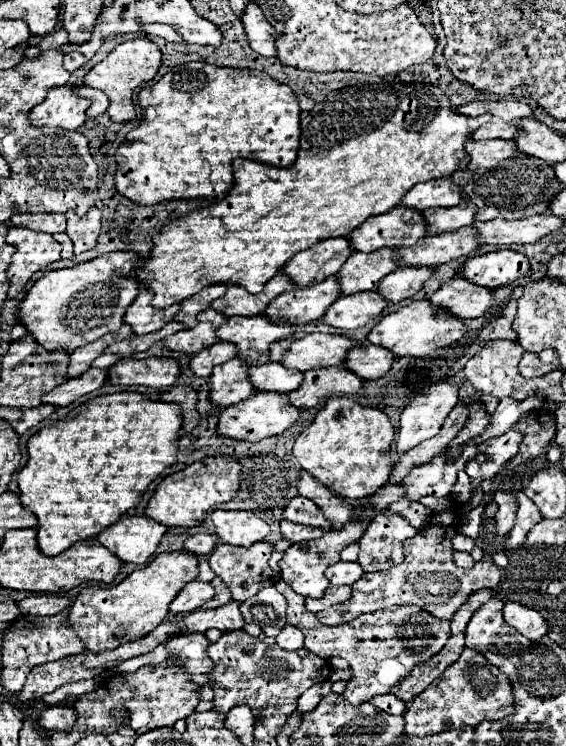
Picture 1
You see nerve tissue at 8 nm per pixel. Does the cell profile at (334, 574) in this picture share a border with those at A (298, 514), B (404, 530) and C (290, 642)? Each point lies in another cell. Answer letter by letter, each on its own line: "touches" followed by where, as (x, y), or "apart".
A: apart
B: touches (360, 565)
C: apart

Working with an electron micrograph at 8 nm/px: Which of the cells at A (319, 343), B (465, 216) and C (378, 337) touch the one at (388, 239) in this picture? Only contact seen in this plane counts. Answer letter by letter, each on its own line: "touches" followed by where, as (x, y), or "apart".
A: apart
B: touches (426, 223)
C: apart

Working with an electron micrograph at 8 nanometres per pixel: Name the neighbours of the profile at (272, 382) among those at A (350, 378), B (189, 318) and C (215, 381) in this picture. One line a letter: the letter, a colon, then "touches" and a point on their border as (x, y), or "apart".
A: touches (299, 384)
B: apart
C: touches (250, 380)

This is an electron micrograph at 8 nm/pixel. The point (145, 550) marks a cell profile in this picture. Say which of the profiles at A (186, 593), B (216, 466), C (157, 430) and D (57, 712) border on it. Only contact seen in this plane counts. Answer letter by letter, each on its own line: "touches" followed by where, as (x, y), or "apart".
A: apart
B: touches (156, 520)
C: touches (111, 524)
D: apart

